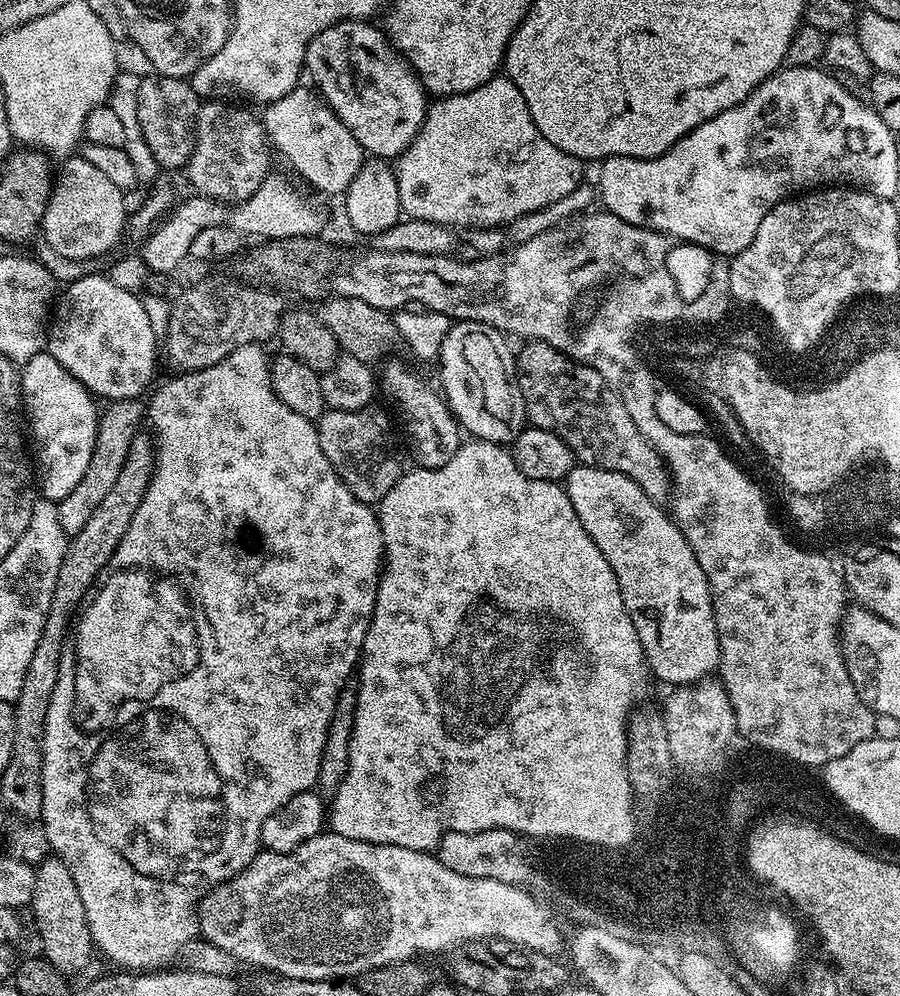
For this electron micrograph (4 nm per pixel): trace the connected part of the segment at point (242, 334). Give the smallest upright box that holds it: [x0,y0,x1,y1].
[162,280,286,373]

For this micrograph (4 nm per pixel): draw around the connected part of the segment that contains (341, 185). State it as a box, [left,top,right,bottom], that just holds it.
[262,86,366,194]

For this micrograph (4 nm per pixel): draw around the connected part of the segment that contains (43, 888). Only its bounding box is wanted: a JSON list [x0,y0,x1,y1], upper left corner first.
[30,858,94,977]

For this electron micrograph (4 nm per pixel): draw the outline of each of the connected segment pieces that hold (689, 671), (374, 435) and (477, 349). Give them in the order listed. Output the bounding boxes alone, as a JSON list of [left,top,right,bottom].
[[566,463,720,686],[315,406,402,506],[438,320,526,445]]

